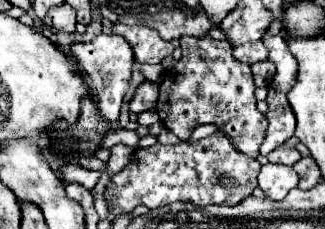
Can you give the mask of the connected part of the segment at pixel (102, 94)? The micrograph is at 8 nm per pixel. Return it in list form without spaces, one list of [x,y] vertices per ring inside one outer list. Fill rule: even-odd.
[[[99,34],[91,42],[73,44],[71,52],[79,60],[79,68],[87,74],[89,86],[97,96],[97,104],[99,104],[99,110],[101,110],[103,118],[107,118],[111,122],[111,128],[117,128],[121,102],[123,102],[123,96],[125,96],[125,92],[131,84],[131,68],[133,68],[133,62],[135,62],[131,46],[121,36]]]

